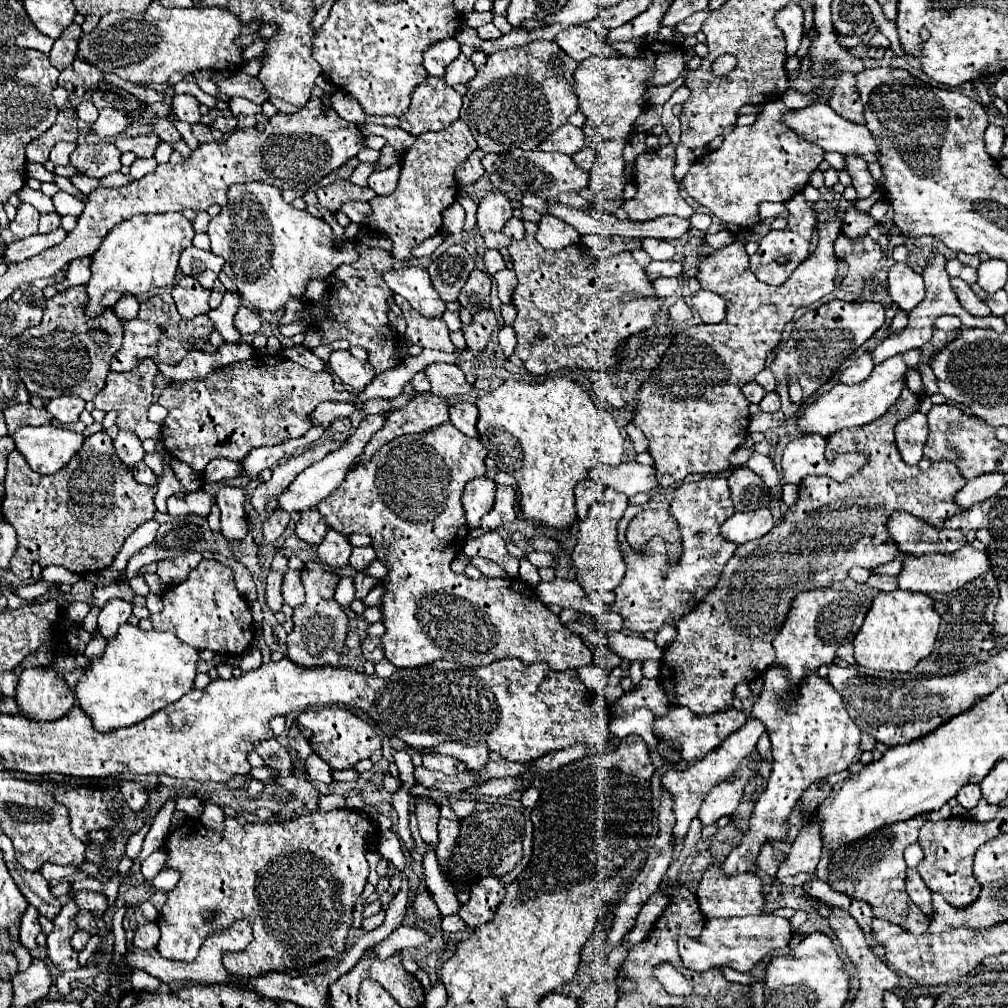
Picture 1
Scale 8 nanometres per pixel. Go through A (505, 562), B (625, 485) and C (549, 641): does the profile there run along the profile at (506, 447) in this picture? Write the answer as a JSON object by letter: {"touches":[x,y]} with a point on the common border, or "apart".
{"A":"apart","B":{"touches":[602,463]},"C":{"touches":[482,445]}}

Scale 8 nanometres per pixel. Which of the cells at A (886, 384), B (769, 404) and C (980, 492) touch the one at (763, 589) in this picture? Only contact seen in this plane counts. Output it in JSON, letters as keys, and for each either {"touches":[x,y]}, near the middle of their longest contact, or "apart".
{"A":{"touches":[873,419]},"B":"apart","C":{"touches":[955,495]}}

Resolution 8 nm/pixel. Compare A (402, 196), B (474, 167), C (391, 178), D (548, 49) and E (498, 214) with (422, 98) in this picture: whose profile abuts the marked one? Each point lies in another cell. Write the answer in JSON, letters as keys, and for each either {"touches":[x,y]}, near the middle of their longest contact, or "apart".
{"A":{"touches":[437,130]},"B":"apart","C":"apart","D":{"touches":[461,107]},"E":"apart"}

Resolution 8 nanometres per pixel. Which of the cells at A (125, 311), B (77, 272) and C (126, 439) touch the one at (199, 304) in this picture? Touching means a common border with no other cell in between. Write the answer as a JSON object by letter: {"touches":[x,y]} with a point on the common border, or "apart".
{"A":"apart","B":"apart","C":"apart"}

